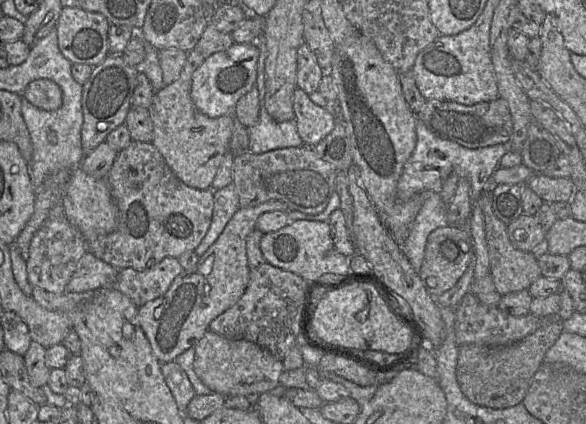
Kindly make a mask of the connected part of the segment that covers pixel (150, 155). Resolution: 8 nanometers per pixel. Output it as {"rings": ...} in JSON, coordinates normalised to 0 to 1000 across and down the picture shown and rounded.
{"rings":[[[225,330],[217,347],[201,358],[181,422],[201,493],[203,524],[193,547],[148,575],[150,592],[200,637],[225,632],[246,639],[282,606],[304,608],[316,594],[331,592],[352,554],[363,507],[363,448],[341,448],[316,436],[294,406],[258,335]]]}

